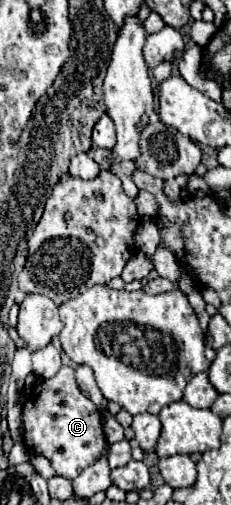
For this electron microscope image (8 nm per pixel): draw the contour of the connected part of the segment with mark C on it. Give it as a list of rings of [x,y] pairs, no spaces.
[[[62,366],[52,378],[34,384],[30,398],[22,408],[22,422],[22,442],[28,452],[48,458],[56,474],[68,480],[74,480],[84,468],[88,468],[88,464],[94,464],[106,442],[102,412],[80,392],[74,368],[70,366]]]

